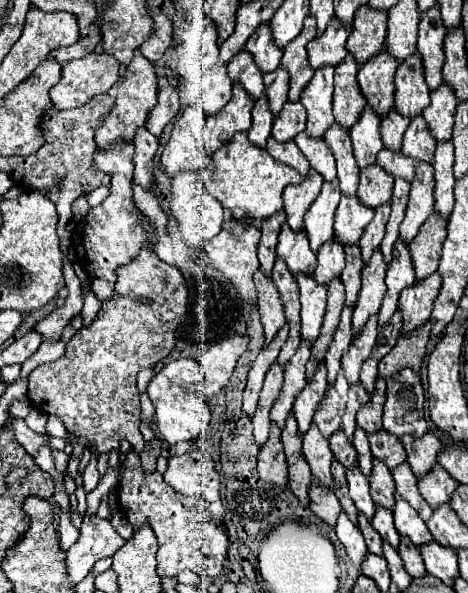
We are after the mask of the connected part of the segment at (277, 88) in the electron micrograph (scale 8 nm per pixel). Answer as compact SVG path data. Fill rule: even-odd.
M278 67L278 69L274 69L274 73L264 75L266 95L270 99L270 109L274 115L280 113L280 109L288 101L288 81L290 81L290 75L284 67Z

